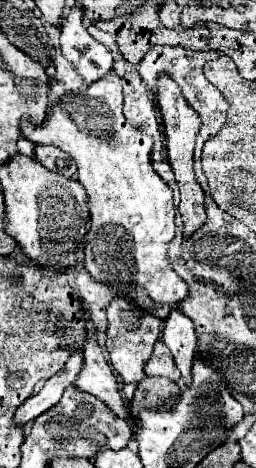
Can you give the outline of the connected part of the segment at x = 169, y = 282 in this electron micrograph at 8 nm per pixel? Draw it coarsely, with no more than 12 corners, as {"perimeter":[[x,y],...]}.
{"perimeter":[[111,69],[23,137],[77,163],[85,269],[153,307],[171,269],[173,191],[121,113]]}

